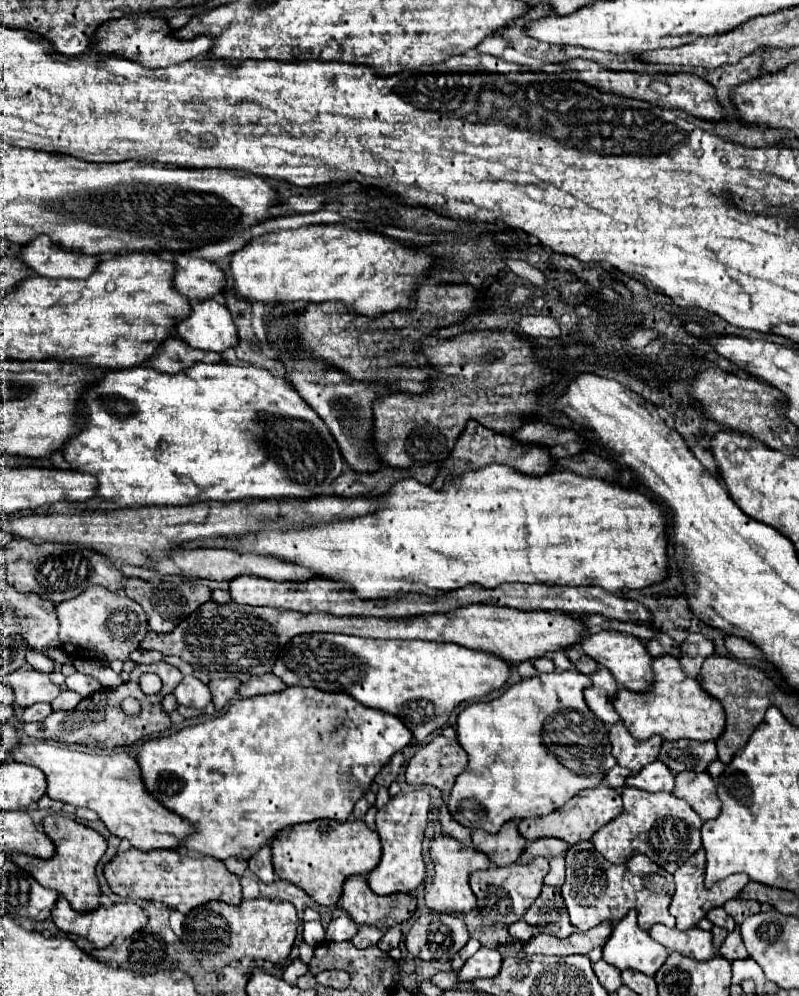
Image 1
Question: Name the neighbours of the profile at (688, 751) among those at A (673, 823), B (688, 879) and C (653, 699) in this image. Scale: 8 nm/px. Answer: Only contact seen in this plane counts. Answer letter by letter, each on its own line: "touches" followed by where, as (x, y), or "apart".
A: apart
B: apart
C: touches (689, 738)

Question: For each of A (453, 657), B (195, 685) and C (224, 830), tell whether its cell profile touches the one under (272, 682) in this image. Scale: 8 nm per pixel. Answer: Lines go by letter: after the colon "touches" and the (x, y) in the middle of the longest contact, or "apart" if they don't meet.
A: touches (279, 678)
B: apart
C: touches (262, 695)

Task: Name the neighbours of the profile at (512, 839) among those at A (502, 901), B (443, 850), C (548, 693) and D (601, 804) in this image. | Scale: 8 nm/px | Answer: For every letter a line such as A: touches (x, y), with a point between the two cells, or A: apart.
A: touches (504, 865)
B: touches (484, 854)
C: touches (496, 831)
D: touches (520, 833)

